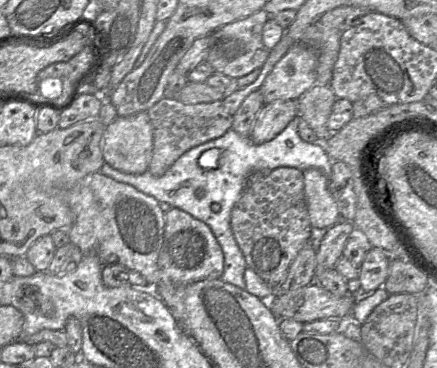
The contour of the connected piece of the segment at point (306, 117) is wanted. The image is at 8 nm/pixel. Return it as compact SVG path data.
M315 84L297 99L298 116L313 130L319 142L330 137L327 121L336 96L329 85Z

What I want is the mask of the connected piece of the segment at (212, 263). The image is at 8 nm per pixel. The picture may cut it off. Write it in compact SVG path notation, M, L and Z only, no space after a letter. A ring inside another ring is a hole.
M176 207L170 208L164 216L164 238L158 265L165 278L180 285L220 278L224 269L224 254L211 228L203 221Z

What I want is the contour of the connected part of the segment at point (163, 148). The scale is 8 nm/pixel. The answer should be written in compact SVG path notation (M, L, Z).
M285 36L269 50L268 57L260 67L260 73L251 84L231 91L225 97L208 103L186 104L176 97L163 97L147 111L153 128L153 152L149 172L162 176L173 163L189 149L218 138L227 132L233 122L233 116L243 100L253 91L258 90L266 76L279 59L289 50Z

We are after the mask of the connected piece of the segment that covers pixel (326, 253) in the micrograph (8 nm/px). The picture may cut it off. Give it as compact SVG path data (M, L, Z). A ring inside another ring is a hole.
M340 219L327 229L316 252L315 282L337 297L350 294L348 280L336 269L336 261L342 256L347 240L356 231L350 221Z

